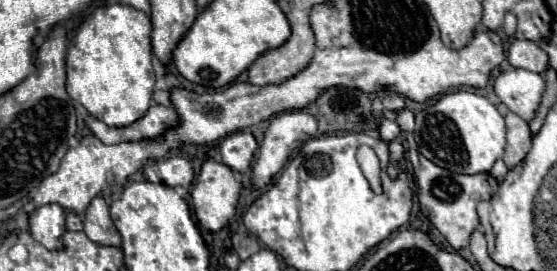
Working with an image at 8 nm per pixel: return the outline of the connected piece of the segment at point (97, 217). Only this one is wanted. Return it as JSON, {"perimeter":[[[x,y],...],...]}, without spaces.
{"perimeter":[[[94,198],[84,214],[84,232],[98,246],[116,246],[120,248],[122,238],[114,228],[104,198]]]}

